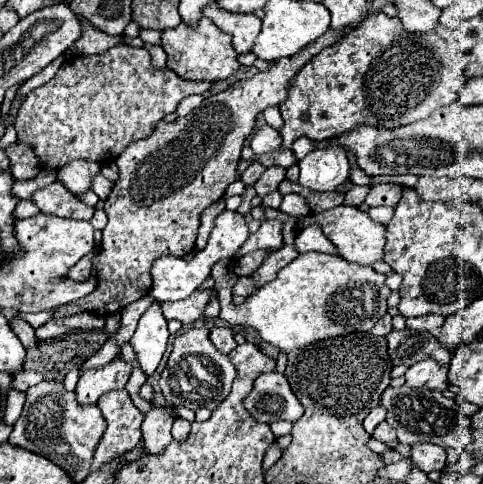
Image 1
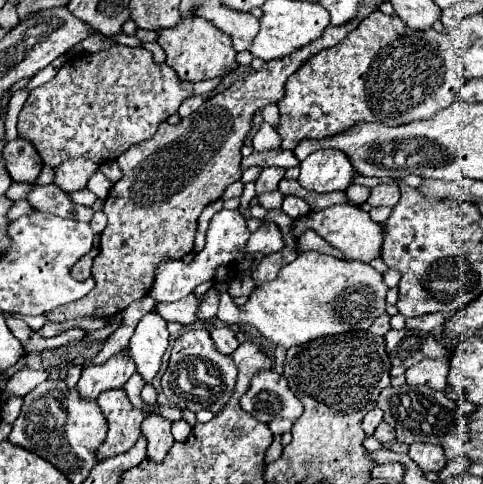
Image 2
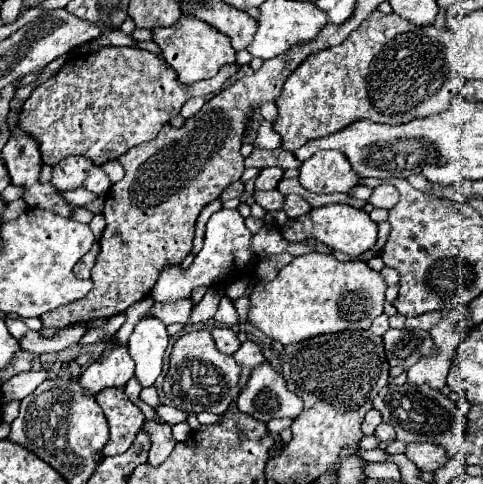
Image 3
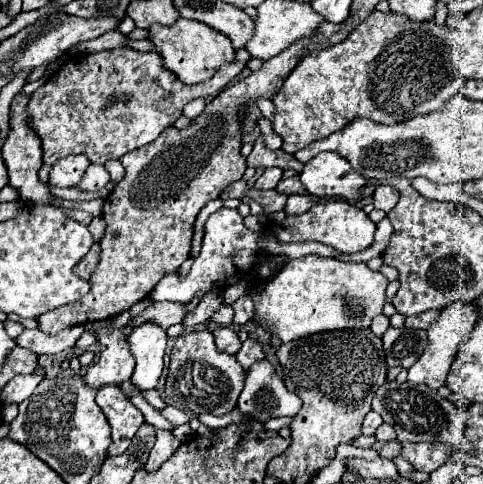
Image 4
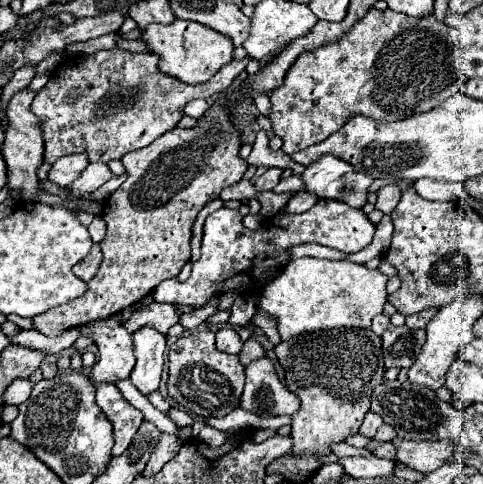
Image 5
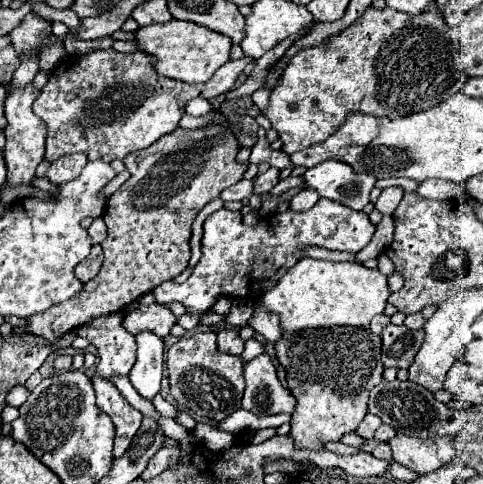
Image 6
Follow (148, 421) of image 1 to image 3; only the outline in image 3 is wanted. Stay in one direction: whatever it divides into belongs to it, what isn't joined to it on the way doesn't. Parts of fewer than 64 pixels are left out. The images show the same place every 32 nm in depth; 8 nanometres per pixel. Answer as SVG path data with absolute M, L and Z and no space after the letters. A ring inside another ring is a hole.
M146 422L144 428L150 432L152 438L152 448L150 448L150 456L148 456L148 464L150 466L160 466L168 454L172 452L172 448L178 444L170 432L170 424L156 424L156 422Z

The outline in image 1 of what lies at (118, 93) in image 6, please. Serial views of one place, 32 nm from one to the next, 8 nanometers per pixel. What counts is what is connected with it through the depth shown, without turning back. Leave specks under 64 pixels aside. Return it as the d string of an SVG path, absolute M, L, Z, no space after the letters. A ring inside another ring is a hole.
M118 44L102 54L80 56L64 62L50 82L34 88L30 96L26 96L16 118L16 132L18 140L36 152L42 166L52 170L68 164L74 158L88 158L98 164L112 162L122 150L126 150L128 144L152 134L156 124L166 114L172 114L182 98L204 94L206 90L210 90L210 82L188 82L176 76L176 72L170 68L154 68L146 48Z

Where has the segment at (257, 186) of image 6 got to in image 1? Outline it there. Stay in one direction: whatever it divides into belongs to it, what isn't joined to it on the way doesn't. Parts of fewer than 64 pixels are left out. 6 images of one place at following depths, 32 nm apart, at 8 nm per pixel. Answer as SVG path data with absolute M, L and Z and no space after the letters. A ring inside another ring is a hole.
M276 166L274 168L266 168L264 174L260 176L260 180L254 184L258 196L262 198L262 196L278 190L278 184L284 180L284 174L286 174L284 168L276 168Z

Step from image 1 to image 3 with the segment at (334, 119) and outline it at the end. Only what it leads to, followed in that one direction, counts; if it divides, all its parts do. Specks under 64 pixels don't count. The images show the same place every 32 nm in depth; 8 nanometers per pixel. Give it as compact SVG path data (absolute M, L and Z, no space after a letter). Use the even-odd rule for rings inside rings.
M374 10L342 44L310 54L288 76L282 94L274 102L278 106L274 130L282 136L282 148L294 152L306 142L330 136L360 118L384 124L404 124L414 118L432 116L446 110L450 100L464 86L464 78L450 70L442 40L450 40L450 32L446 28L438 30L432 24L416 28L396 14L382 14L380 10Z

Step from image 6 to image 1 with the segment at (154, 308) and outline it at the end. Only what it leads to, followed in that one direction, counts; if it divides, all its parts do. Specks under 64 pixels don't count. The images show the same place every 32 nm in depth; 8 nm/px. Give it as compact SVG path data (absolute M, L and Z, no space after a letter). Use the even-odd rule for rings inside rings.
M204 290L204 292L194 292L192 296L178 302L164 302L162 304L164 318L178 320L182 324L192 324L198 318L202 318L204 306L210 302L210 298L212 298L212 290Z

